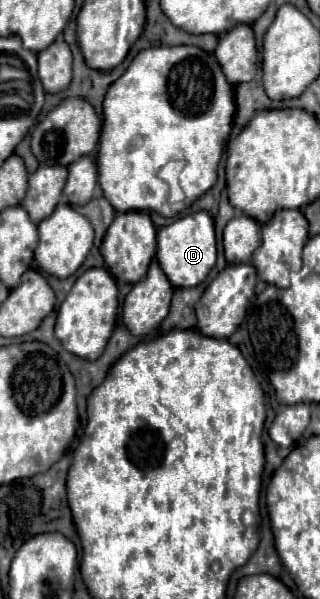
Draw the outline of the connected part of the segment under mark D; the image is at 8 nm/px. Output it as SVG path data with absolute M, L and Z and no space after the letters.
M198 211L182 219L176 219L174 223L158 231L156 259L174 287L196 287L198 283L206 279L210 269L216 265L216 245L214 243L216 243L214 221L206 211Z

